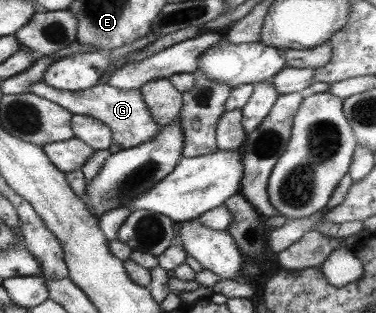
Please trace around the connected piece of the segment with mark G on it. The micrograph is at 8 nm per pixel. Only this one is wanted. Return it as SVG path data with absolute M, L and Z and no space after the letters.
M42 80L29 83L25 90L27 90L27 93L35 94L61 106L71 114L85 115L107 125L111 135L111 144L108 146L110 154L149 141L161 129L157 122L153 122L153 118L151 118L145 102L143 102L139 90L119 90L106 83L97 83L95 86L85 90L68 91L54 89L47 86Z

